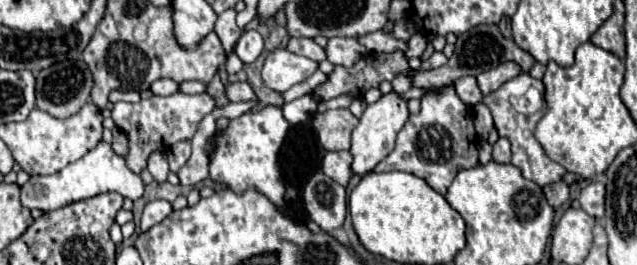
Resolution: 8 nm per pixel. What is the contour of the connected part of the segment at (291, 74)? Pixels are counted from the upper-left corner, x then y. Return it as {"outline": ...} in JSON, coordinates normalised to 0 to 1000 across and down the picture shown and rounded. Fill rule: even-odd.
{"outline":[[[432,181],[416,226],[410,287],[419,332],[447,347],[457,325],[485,294],[495,264],[498,264],[498,234],[479,211],[460,204],[451,181]]]}

